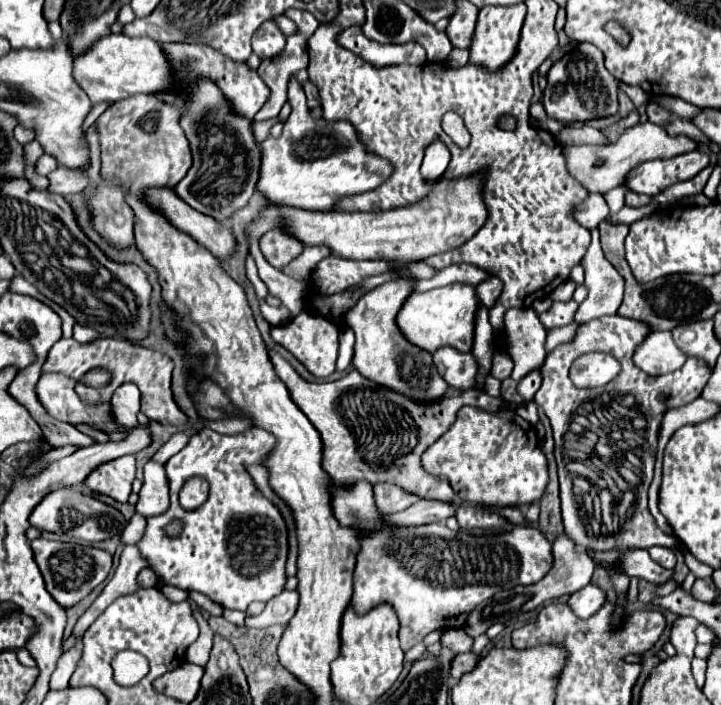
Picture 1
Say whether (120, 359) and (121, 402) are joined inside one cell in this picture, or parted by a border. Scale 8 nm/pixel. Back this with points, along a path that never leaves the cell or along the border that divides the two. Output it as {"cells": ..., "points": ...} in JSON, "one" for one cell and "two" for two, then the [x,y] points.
{"cells":"two","points":[[110,402],[114,391],[118,387],[132,382],[135,386],[138,386],[141,393],[140,412]]}

